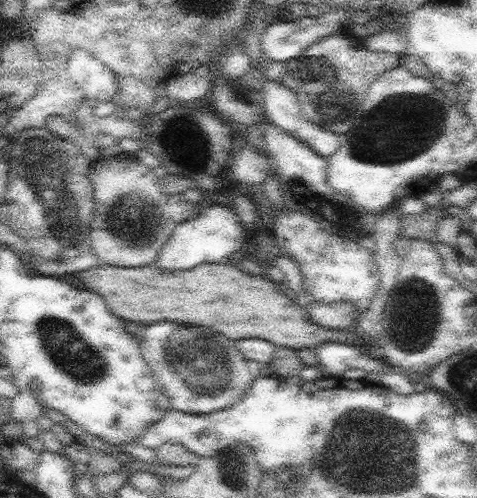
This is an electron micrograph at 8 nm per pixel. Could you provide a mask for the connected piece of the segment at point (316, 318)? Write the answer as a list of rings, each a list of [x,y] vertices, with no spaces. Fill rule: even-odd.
[[[312,302],[307,307],[309,319],[326,330],[341,330],[351,328],[352,324],[358,322],[357,310],[351,302]]]

